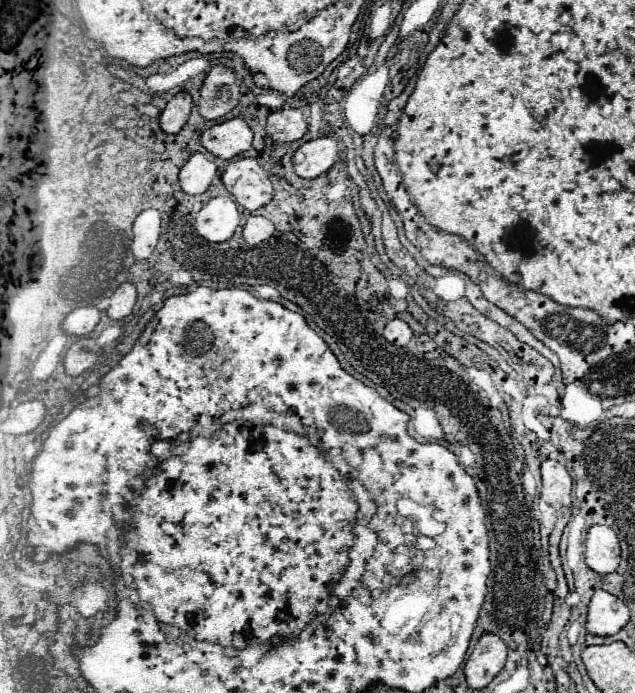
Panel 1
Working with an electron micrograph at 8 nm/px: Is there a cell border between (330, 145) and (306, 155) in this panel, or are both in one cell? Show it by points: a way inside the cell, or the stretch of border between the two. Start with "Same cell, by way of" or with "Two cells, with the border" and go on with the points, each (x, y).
Same cell, by way of (319, 156)

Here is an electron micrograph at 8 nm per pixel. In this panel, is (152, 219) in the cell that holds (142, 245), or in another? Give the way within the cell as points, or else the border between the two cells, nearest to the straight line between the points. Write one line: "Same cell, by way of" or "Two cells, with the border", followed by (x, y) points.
Same cell, by way of (148, 232)

